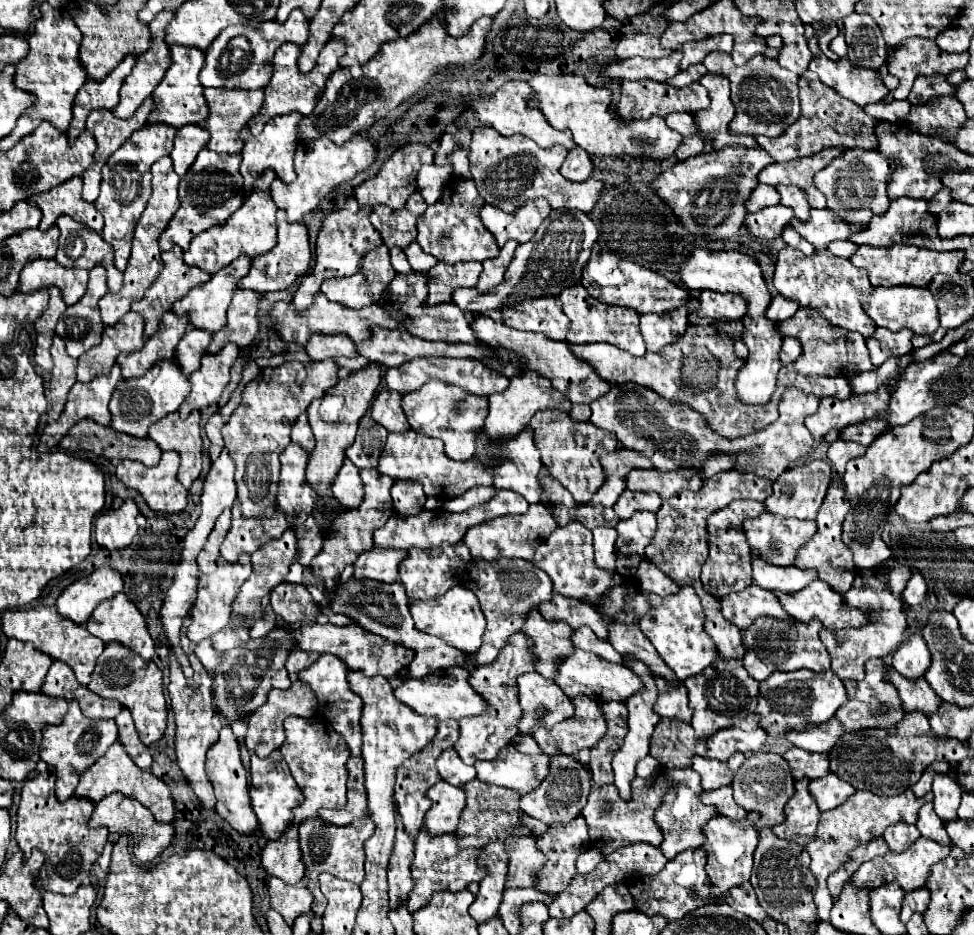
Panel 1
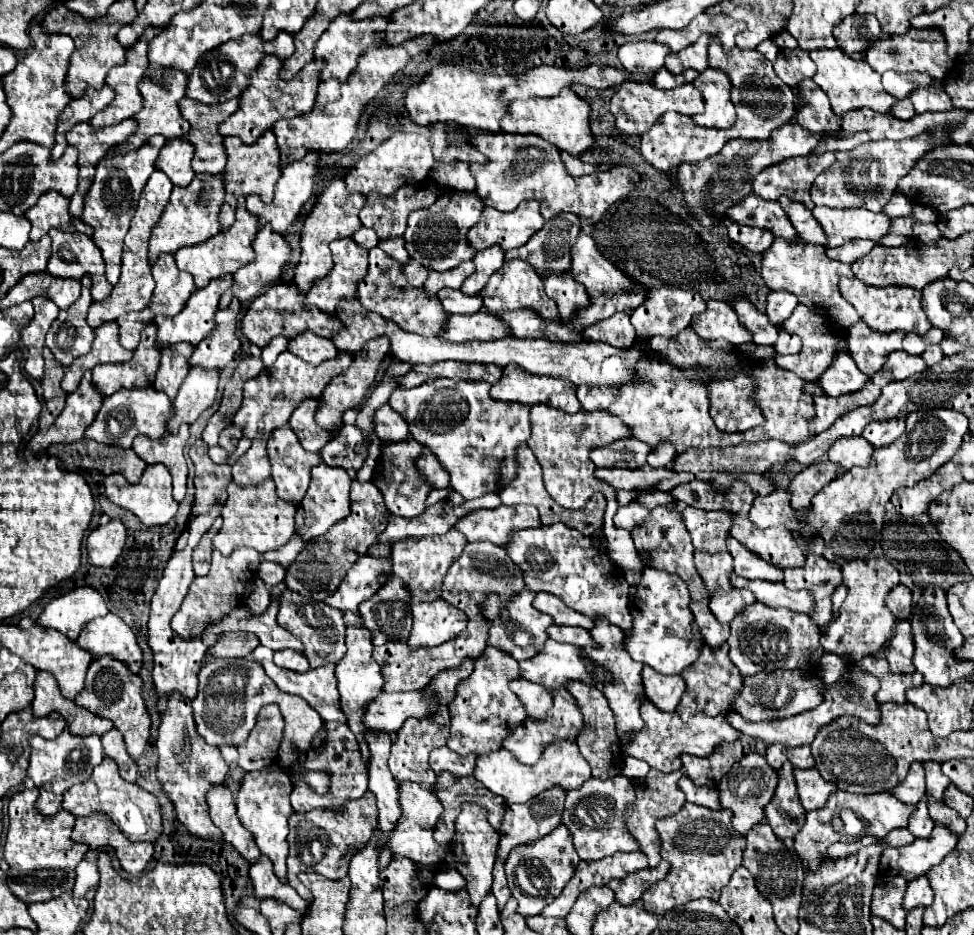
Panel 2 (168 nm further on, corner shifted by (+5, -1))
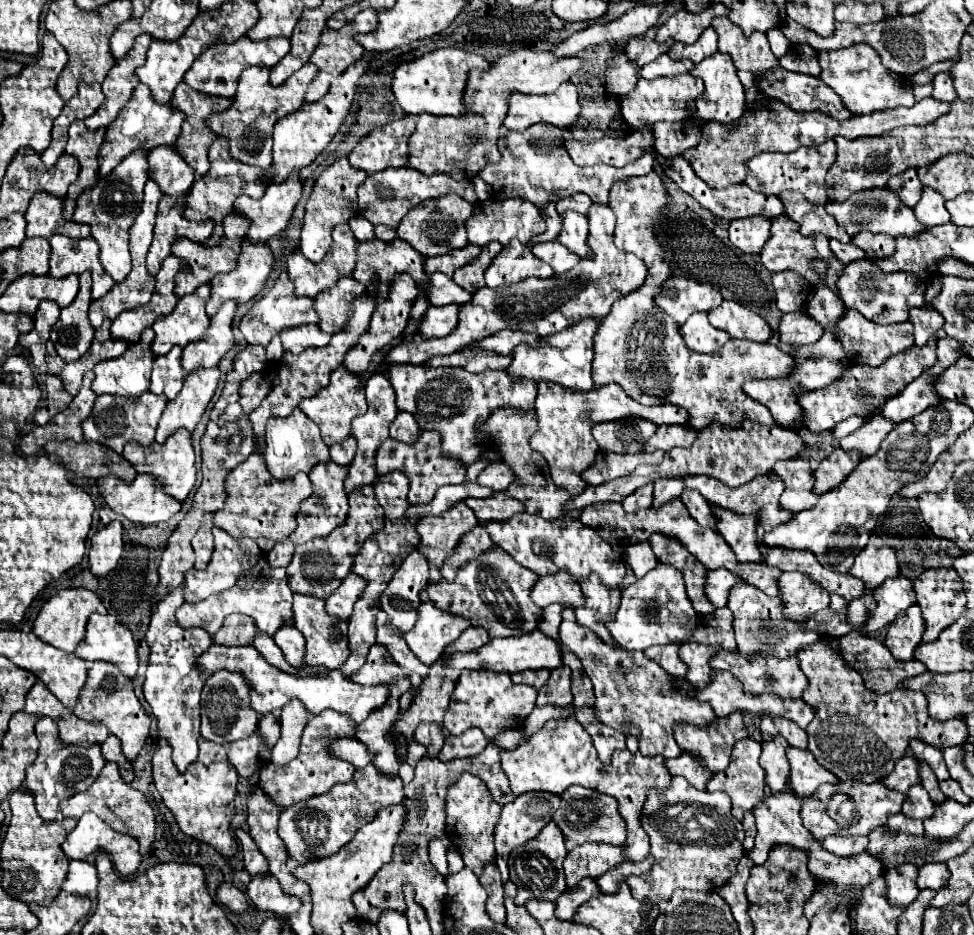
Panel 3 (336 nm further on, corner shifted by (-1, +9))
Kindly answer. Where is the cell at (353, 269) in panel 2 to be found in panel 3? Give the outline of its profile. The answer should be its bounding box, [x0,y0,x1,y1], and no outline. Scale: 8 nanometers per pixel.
[286,225,356,297]

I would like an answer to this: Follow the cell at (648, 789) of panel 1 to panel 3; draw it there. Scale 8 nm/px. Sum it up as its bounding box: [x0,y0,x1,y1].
[552,785,626,851]

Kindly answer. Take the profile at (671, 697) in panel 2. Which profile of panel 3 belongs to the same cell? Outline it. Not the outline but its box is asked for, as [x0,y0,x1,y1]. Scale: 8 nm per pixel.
[644,643,686,679]

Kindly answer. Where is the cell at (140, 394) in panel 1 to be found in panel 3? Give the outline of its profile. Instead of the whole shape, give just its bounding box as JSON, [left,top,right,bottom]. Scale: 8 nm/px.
[82,391,168,453]

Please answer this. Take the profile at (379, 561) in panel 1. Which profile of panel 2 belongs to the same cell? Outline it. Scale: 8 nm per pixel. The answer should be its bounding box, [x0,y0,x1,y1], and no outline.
[326,555,390,611]

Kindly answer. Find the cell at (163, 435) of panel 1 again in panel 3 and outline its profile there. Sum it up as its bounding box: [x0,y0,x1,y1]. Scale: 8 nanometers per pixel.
[122,431,196,501]

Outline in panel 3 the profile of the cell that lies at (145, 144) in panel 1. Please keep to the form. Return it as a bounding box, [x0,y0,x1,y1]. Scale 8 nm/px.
[72,155,148,283]

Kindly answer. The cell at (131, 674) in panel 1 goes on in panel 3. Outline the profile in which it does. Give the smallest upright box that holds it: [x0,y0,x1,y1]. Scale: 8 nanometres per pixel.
[74,663,150,761]

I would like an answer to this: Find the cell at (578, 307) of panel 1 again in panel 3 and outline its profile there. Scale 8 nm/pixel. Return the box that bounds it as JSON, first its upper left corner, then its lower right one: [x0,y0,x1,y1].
[532,241,580,273]

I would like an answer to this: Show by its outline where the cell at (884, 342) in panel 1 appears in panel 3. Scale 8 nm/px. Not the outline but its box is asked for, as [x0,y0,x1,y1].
[834,311,914,367]

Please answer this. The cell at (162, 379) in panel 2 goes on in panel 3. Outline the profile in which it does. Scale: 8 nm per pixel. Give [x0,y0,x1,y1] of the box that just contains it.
[150,347,186,401]

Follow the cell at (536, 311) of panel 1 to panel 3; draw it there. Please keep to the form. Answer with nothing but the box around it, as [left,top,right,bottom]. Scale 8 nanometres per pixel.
[486,239,554,287]

